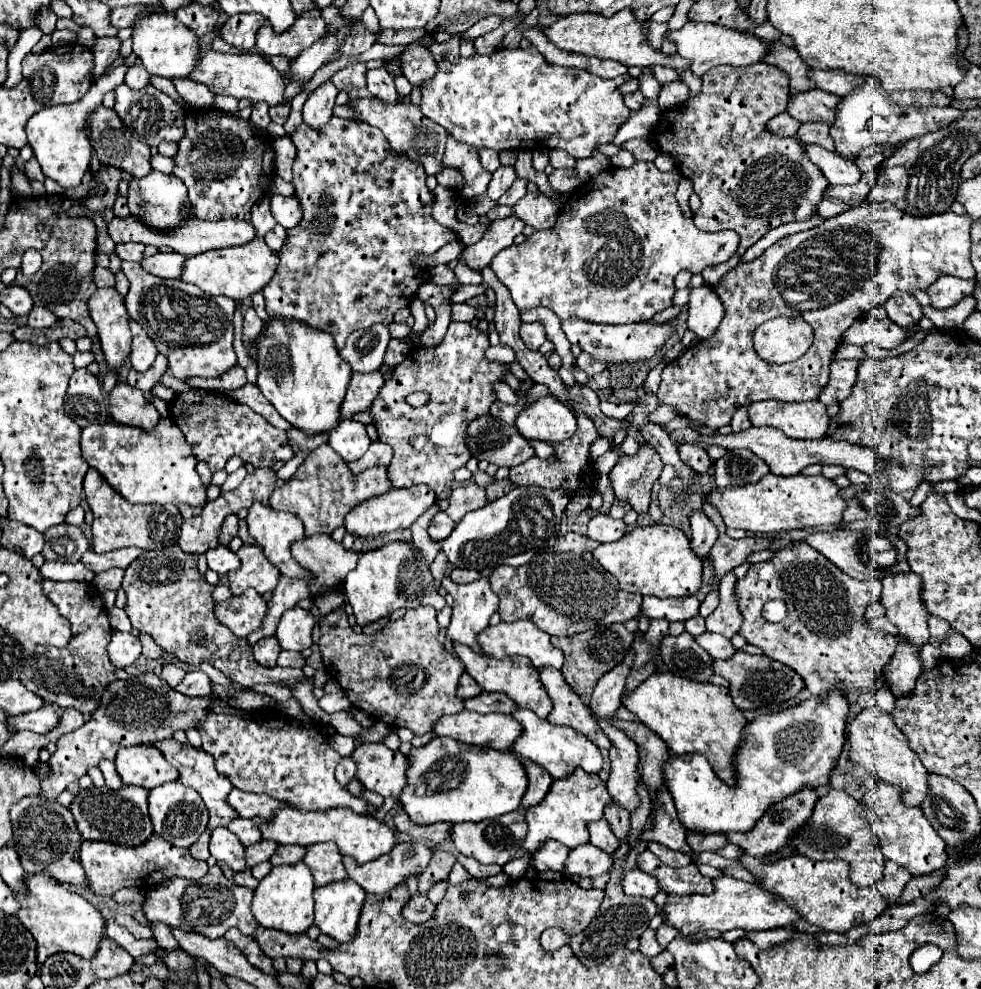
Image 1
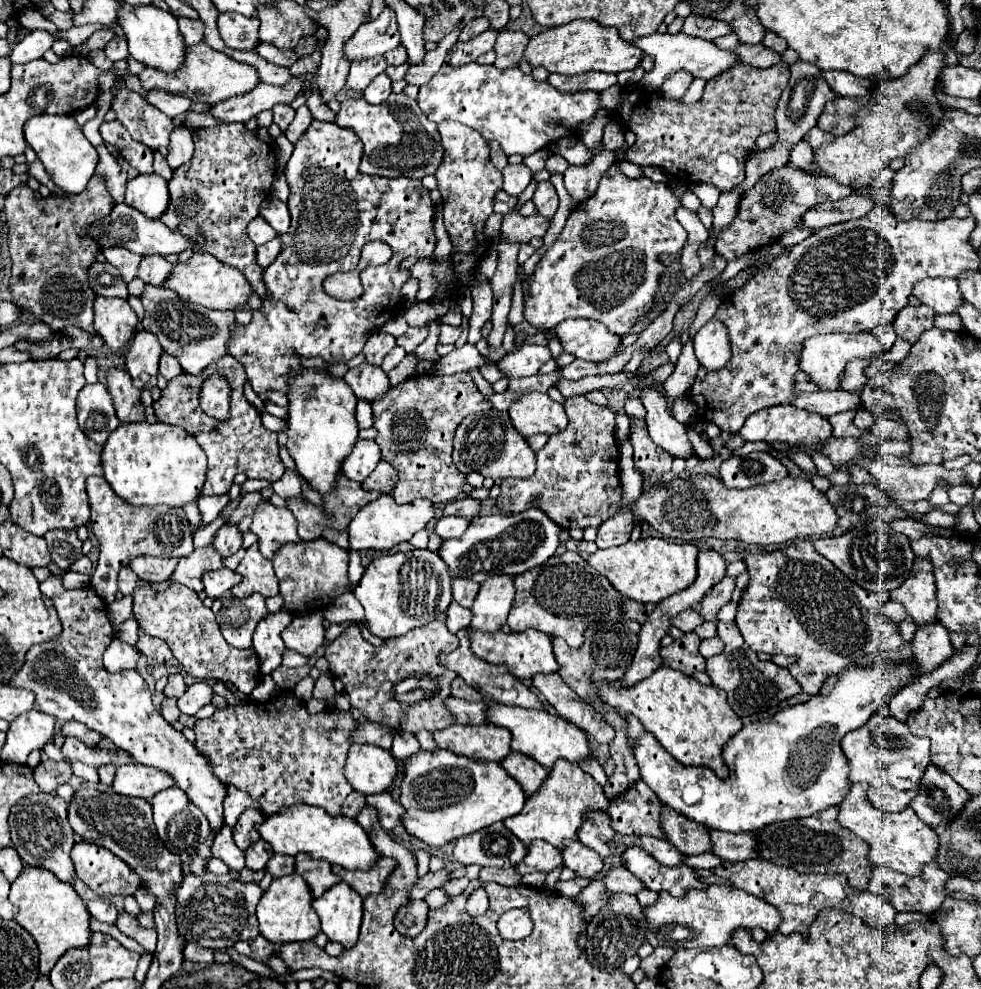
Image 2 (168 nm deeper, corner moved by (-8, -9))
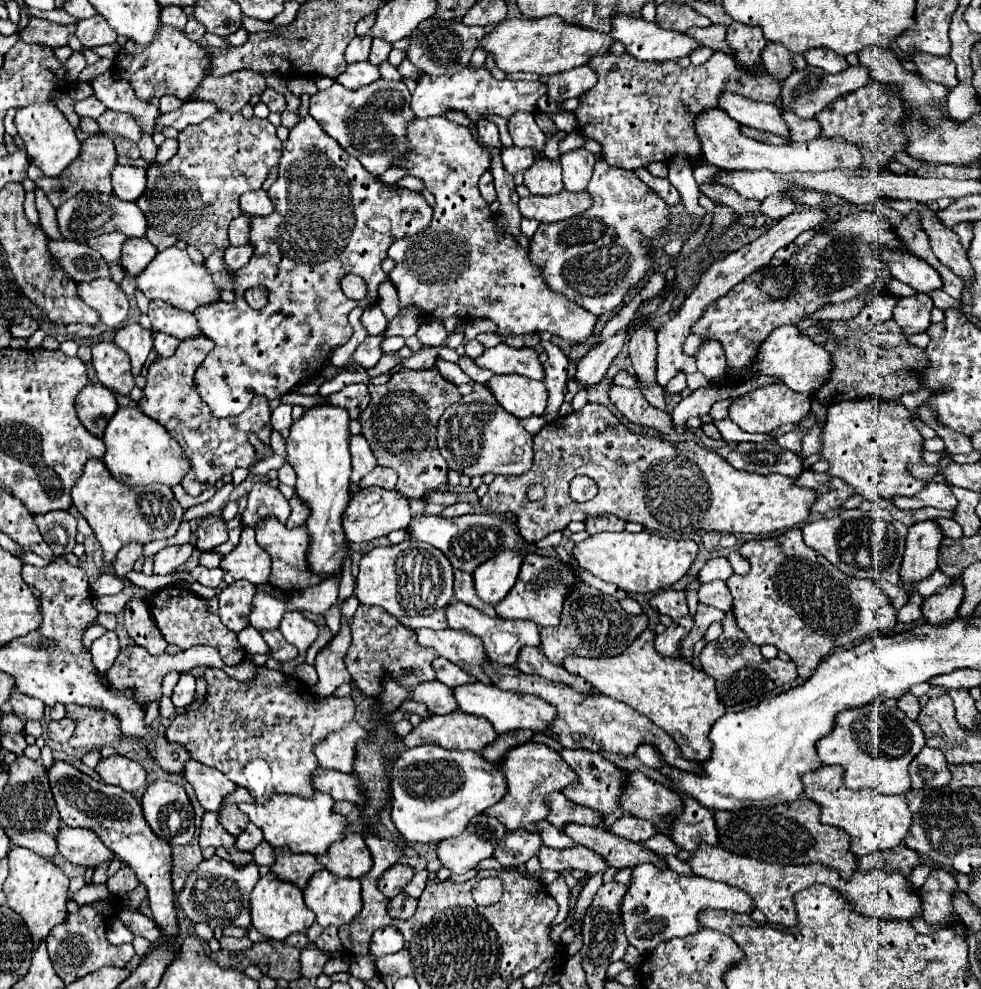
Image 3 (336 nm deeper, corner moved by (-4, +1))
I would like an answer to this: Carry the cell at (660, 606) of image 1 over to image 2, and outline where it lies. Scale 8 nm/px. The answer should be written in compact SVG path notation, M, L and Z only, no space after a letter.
M684 610L676 618L672 618L672 626L680 628L682 632L694 632L694 628L700 624L702 624L702 616L694 610Z

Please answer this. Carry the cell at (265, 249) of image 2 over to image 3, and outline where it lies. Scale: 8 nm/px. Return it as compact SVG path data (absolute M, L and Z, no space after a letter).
M248 242L248 244L244 244L244 246L232 246L232 248L228 248L224 260L226 260L226 264L228 264L232 270L240 270L244 264L250 262L252 254L254 254L254 248L252 248L252 244Z

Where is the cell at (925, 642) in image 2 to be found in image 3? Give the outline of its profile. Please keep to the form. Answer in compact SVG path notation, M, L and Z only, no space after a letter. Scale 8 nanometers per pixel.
M956 578L956 588L944 588L940 596L930 596L922 604L922 614L928 624L946 624L952 622L954 616L958 616L960 602L964 598L964 588L960 584L960 578Z

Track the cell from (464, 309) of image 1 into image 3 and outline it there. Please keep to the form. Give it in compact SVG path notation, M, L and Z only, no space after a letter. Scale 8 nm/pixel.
M428 316L424 318L422 326L418 328L416 336L420 338L422 344L426 346L438 346L442 340L446 340L448 332L444 330L444 322L440 318L434 318L434 316Z

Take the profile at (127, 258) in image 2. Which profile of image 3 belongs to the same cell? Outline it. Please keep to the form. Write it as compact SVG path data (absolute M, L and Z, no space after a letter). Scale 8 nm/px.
M112 232L112 234L104 234L104 236L98 236L98 238L88 240L88 246L92 246L94 250L98 250L106 262L120 264L124 242L126 242L126 236L124 234Z

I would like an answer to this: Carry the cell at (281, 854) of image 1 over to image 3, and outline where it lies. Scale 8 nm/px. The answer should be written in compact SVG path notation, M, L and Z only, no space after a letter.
M264 840L262 844L258 844L258 846L256 846L254 860L256 860L256 864L258 864L258 866L268 866L268 868L272 868L272 864L276 864L274 848Z

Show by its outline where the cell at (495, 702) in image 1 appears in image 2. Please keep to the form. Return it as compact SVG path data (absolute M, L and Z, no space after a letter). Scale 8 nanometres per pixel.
M454 696L446 698L446 706L458 724L482 724L486 722L486 704L484 702L468 702Z

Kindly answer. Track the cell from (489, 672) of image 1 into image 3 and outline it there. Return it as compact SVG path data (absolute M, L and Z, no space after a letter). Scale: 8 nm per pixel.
M418 628L418 644L424 648L434 648L438 656L458 664L464 672L474 676L482 684L492 684L490 676L482 670L482 664L488 664L488 656L484 646L476 636L468 636L468 632L460 630L432 630L432 628Z

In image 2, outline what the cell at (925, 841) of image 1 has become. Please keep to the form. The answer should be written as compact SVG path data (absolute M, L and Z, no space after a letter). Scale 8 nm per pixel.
M864 782L850 784L846 798L838 804L838 808L840 808L838 824L848 828L852 834L862 838L870 846L870 862L888 866L888 868L902 872L902 874L908 874L908 876L920 876L922 864L934 862L936 850L940 846L938 836L934 834L934 830L928 824L924 824L916 816L916 812L910 806L902 812L896 812L896 814L878 810L876 806L872 806L868 802L866 790L868 790L868 786Z

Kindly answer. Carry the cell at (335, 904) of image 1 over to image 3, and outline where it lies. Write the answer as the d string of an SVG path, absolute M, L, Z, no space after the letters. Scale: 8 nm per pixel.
M320 870L318 876L312 876L312 880L308 882L308 888L304 888L304 902L316 914L316 922L322 928L348 926L348 924L354 922L354 918L362 910L360 880L356 880L356 878L340 878L340 876L334 876L332 872L328 872L328 870Z

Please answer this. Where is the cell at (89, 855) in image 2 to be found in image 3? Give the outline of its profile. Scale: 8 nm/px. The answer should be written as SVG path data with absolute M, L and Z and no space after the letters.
M62 826L58 836L58 850L68 862L84 868L98 868L100 864L114 860L114 852L86 828Z

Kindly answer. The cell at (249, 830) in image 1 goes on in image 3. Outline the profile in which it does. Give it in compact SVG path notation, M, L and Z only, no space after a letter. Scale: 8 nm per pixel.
M238 788L232 796L228 796L228 800L224 802L224 812L220 812L220 824L232 834L232 836L240 836L244 832L244 828L248 826L248 816L244 816L238 810L240 802L254 802L254 798L250 796L250 792L246 788Z

